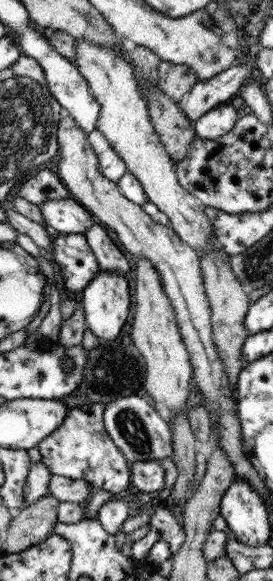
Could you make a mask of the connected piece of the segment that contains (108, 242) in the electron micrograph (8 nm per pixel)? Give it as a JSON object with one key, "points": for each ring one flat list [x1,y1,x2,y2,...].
{"points":[[95,223,84,233,91,250,95,253,100,270,111,270,119,274,128,274,131,264,127,261,107,231]]}

